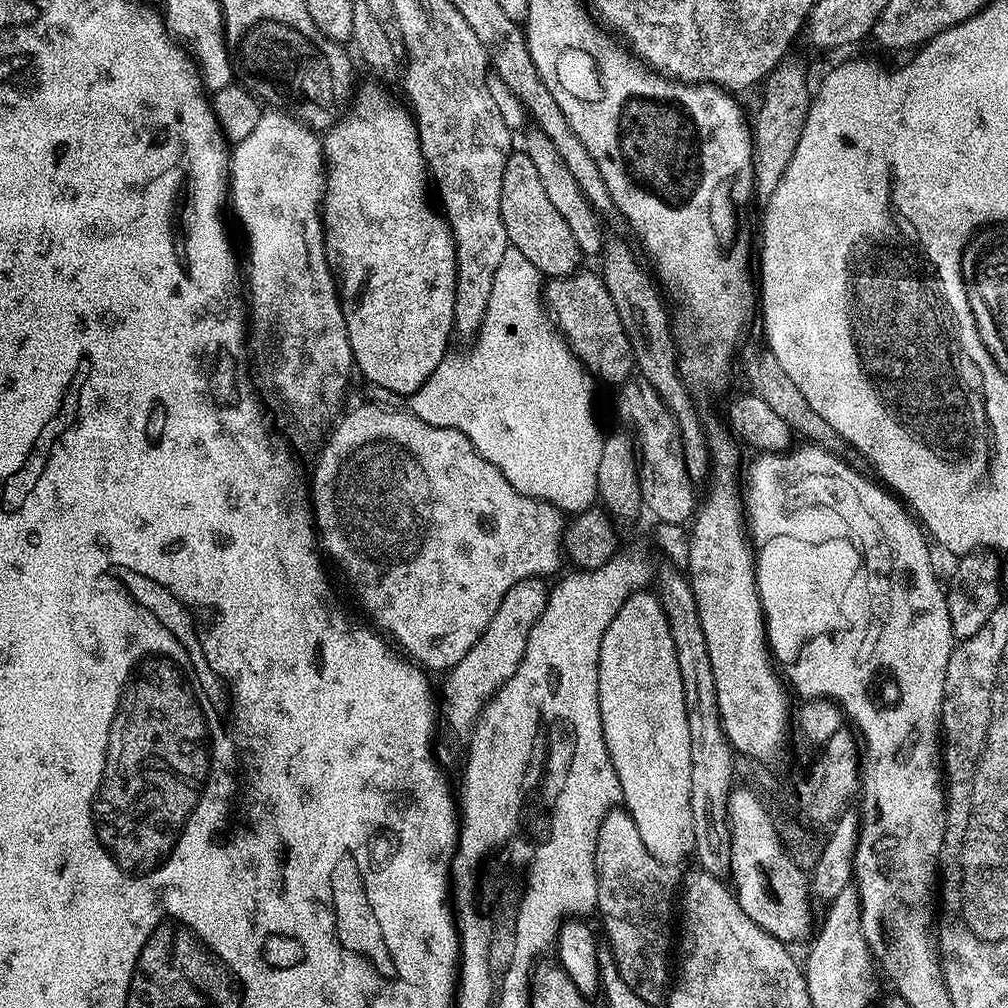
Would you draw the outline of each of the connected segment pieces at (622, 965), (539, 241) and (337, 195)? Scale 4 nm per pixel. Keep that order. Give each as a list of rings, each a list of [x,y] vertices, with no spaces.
[[[620,806],[605,813],[601,820],[596,840],[596,863],[599,878],[597,909],[610,935],[608,944],[617,968],[644,1001],[661,1001],[668,984],[670,926],[672,906],[674,908],[676,904],[676,885],[671,869],[648,852],[633,818]]]
[[[513,151],[505,162],[502,174],[501,218],[505,223],[508,243],[516,248],[545,277],[571,276],[581,267],[582,253],[574,242],[574,234],[570,234],[570,226],[566,226],[566,218],[554,210],[550,197],[542,186],[542,178],[538,178],[538,170],[534,162],[524,151]]]
[[[360,92],[355,93],[356,105],[341,118],[340,124],[336,124],[328,133],[323,133],[322,136],[322,151],[326,161],[326,187],[324,189],[324,202],[322,205],[322,219],[324,221],[324,249],[328,255],[328,264],[332,267],[333,273],[338,281],[338,291],[340,293],[340,299],[342,301],[342,307],[344,310],[344,317],[346,318],[346,330],[348,331],[348,337],[350,338],[350,350],[354,359],[355,367],[358,372],[361,372],[366,379],[372,384],[377,384],[380,388],[385,388],[388,392],[397,392],[401,398],[407,398],[412,393],[417,392],[420,387],[426,382],[426,378],[430,378],[430,374],[434,374],[434,370],[438,370],[438,362],[442,362],[444,357],[449,355],[450,348],[448,348],[448,339],[454,336],[453,322],[455,320],[454,308],[455,308],[455,296],[456,296],[456,260],[455,260],[455,242],[452,240],[452,232],[448,227],[448,221],[437,209],[432,209],[432,204],[428,201],[428,188],[430,192],[430,184],[426,179],[426,165],[424,163],[423,152],[420,149],[419,142],[419,130],[416,125],[415,119],[406,111],[406,113],[396,108],[383,96],[380,92]]]

